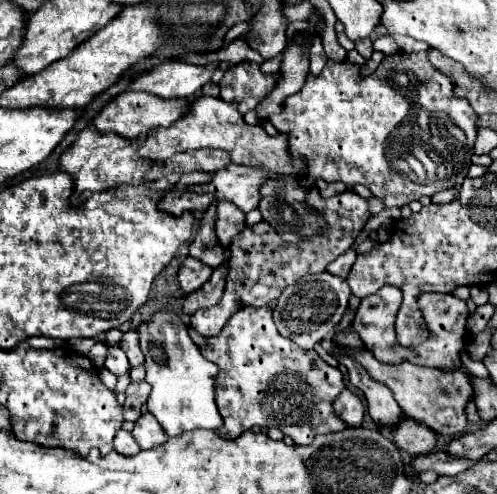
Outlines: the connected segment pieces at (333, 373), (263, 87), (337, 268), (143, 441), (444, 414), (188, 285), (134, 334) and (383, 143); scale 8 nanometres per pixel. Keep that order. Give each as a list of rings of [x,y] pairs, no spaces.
[[[270,306],[240,308],[240,312],[228,320],[218,336],[206,338],[206,344],[200,346],[200,352],[206,360],[218,366],[216,406],[224,418],[224,426],[218,430],[222,438],[232,440],[252,426],[266,426],[268,420],[272,426],[290,436],[294,444],[310,444],[316,434],[330,434],[346,428],[346,424],[332,412],[332,400],[344,390],[342,372],[326,364],[314,350],[302,350],[296,342],[280,336],[272,320]]]
[[[254,62],[238,64],[232,70],[224,72],[224,78],[220,80],[220,98],[226,102],[236,102],[240,114],[246,114],[260,104],[276,80],[278,74],[262,74],[260,66]]]
[[[353,249],[348,250],[345,254],[340,255],[326,267],[326,271],[332,275],[347,278],[348,274],[356,261],[357,252]]]
[[[148,412],[148,414],[142,414],[142,416],[134,422],[132,436],[134,436],[134,440],[140,444],[142,450],[162,446],[162,444],[168,440],[168,436],[166,436],[164,430],[160,428],[158,420],[156,420],[150,412]]]
[[[368,350],[358,352],[356,360],[364,364],[364,368],[370,372],[374,380],[386,384],[394,392],[394,398],[406,416],[424,422],[434,432],[444,436],[462,436],[466,432],[466,424],[468,424],[466,404],[472,398],[472,386],[468,384],[468,378],[464,372],[444,372],[438,368],[414,366],[410,362],[404,362],[398,366],[380,364],[378,360],[374,360],[372,352]]]
[[[190,256],[182,262],[180,272],[178,272],[178,280],[180,280],[180,288],[190,294],[196,292],[204,282],[208,282],[212,276],[212,268],[208,268],[206,264],[200,264],[200,260],[192,260]]]
[[[130,330],[122,336],[122,348],[124,352],[128,354],[128,360],[130,360],[130,366],[140,366],[144,362],[144,354],[140,352],[140,346],[138,346],[138,330]]]
[[[404,52],[384,60],[388,60],[384,68],[386,72],[382,76],[374,74],[366,78],[362,78],[360,68],[348,60],[340,64],[328,60],[318,78],[308,76],[306,88],[286,100],[282,114],[274,116],[274,128],[288,134],[292,158],[306,160],[310,180],[322,178],[326,182],[344,182],[346,186],[362,184],[368,187],[374,197],[383,200],[384,208],[402,208],[412,200],[432,196],[434,190],[438,192],[444,188],[460,188],[468,168],[472,166],[478,114],[472,110],[468,100],[454,96],[454,80],[432,66],[428,52]]]

